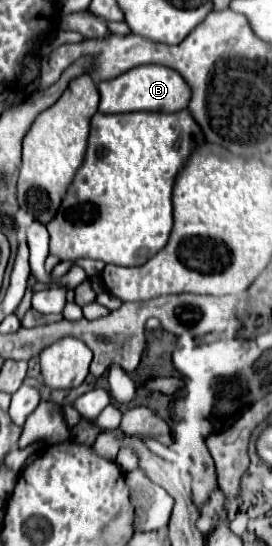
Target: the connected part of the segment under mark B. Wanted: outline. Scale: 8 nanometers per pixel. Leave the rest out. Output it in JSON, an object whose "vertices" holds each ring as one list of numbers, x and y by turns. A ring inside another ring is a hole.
{"vertices":[[141,65,135,67,115,79,99,83,99,111,101,113,129,113,129,111,163,111,163,113,177,113,187,107,191,89,185,79,161,65]]}

